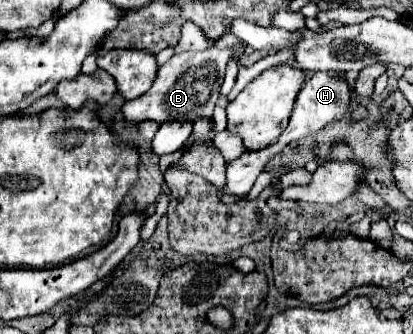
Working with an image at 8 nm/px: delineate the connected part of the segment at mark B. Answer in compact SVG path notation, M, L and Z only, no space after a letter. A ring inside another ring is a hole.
M208 47L206 51L186 51L186 53L176 53L172 55L170 61L166 61L158 73L152 89L144 93L138 99L126 101L122 107L122 113L128 121L140 123L146 119L154 119L158 123L168 121L168 119L178 119L178 121L196 121L202 117L212 117L212 111L216 107L216 99L220 95L220 85L224 81L224 73L228 67L228 61L232 57L238 57L238 67L252 67L256 61L260 61L266 55L276 53L278 49L266 47L266 49L256 49L252 53L246 53L246 47L238 53L234 47L228 49L216 49Z

